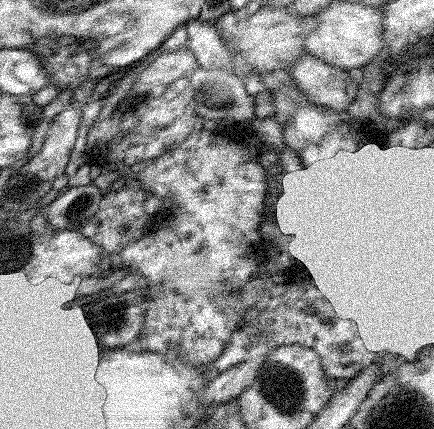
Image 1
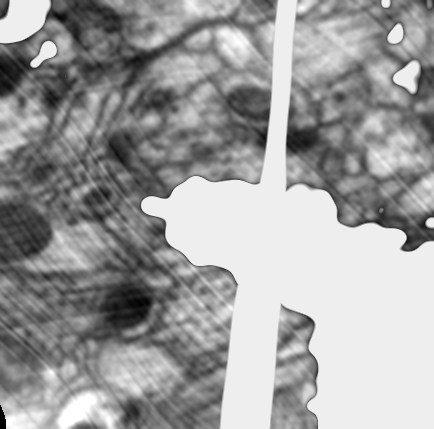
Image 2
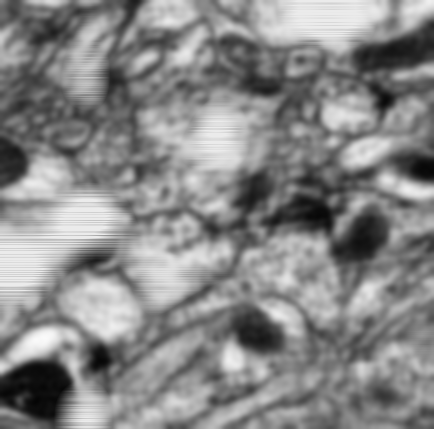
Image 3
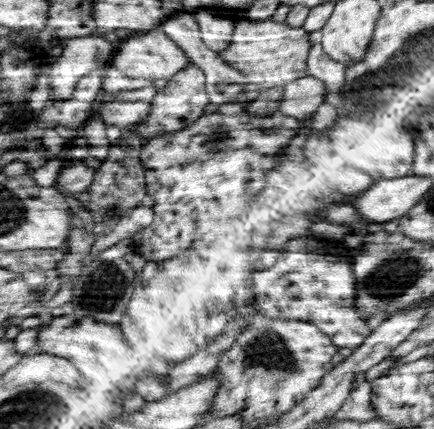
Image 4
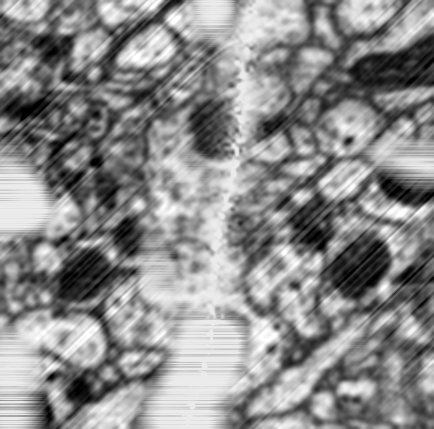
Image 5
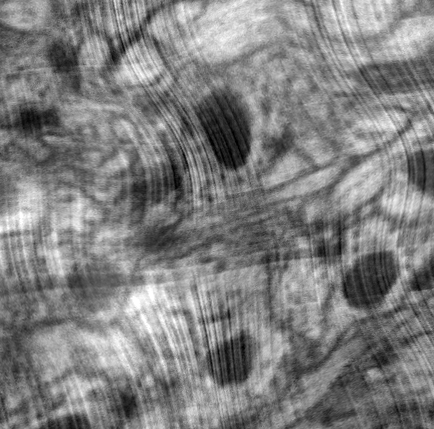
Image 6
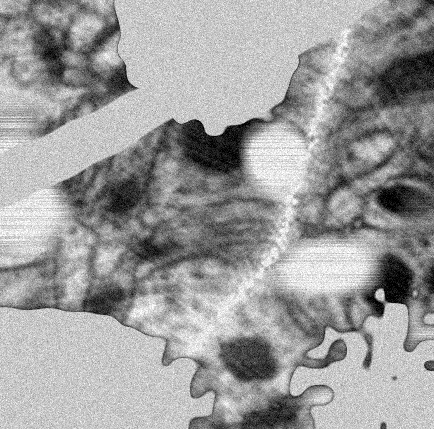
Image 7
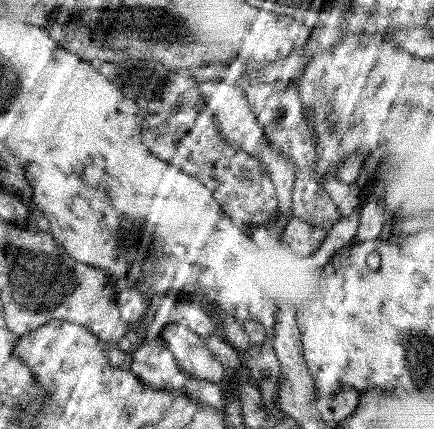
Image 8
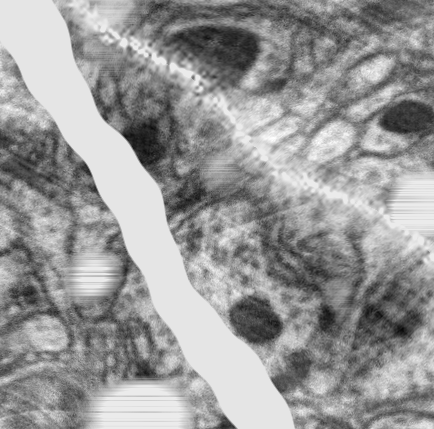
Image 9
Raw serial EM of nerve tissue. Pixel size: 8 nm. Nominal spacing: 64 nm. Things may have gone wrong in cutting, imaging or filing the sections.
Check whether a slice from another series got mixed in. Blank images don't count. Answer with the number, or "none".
8

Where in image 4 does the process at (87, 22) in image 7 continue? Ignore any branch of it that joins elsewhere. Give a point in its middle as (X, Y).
(96, 52)

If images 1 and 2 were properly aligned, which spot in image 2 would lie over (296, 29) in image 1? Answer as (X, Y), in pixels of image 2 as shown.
(378, 30)

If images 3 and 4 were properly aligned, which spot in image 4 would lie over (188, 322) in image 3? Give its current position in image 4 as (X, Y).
(213, 362)

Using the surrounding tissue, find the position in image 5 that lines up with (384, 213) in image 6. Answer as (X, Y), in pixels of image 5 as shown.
(364, 211)

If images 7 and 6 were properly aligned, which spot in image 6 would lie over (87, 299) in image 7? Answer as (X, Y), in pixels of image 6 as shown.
(74, 278)

